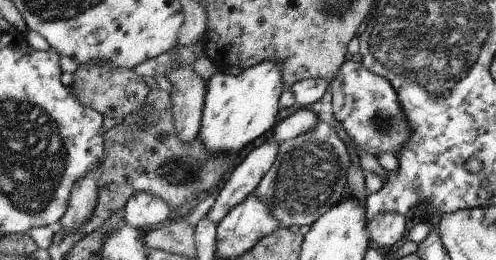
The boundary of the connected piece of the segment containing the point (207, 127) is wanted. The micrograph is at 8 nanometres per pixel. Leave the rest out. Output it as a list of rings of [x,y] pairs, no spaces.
[[[266,59],[258,66],[244,70],[240,75],[216,71],[207,81],[206,103],[203,107],[202,129],[199,141],[212,155],[238,154],[256,137],[273,129],[280,111],[278,99],[282,93],[282,67],[280,61]]]

